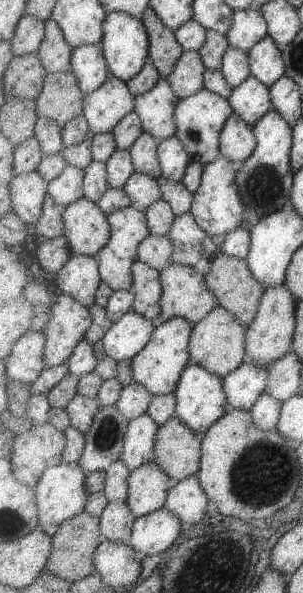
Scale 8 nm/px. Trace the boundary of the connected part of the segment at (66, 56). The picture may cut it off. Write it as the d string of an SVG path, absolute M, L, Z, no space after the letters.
M53 19L44 21L46 38L42 42L39 58L47 72L71 71L73 47L66 41L62 28Z

